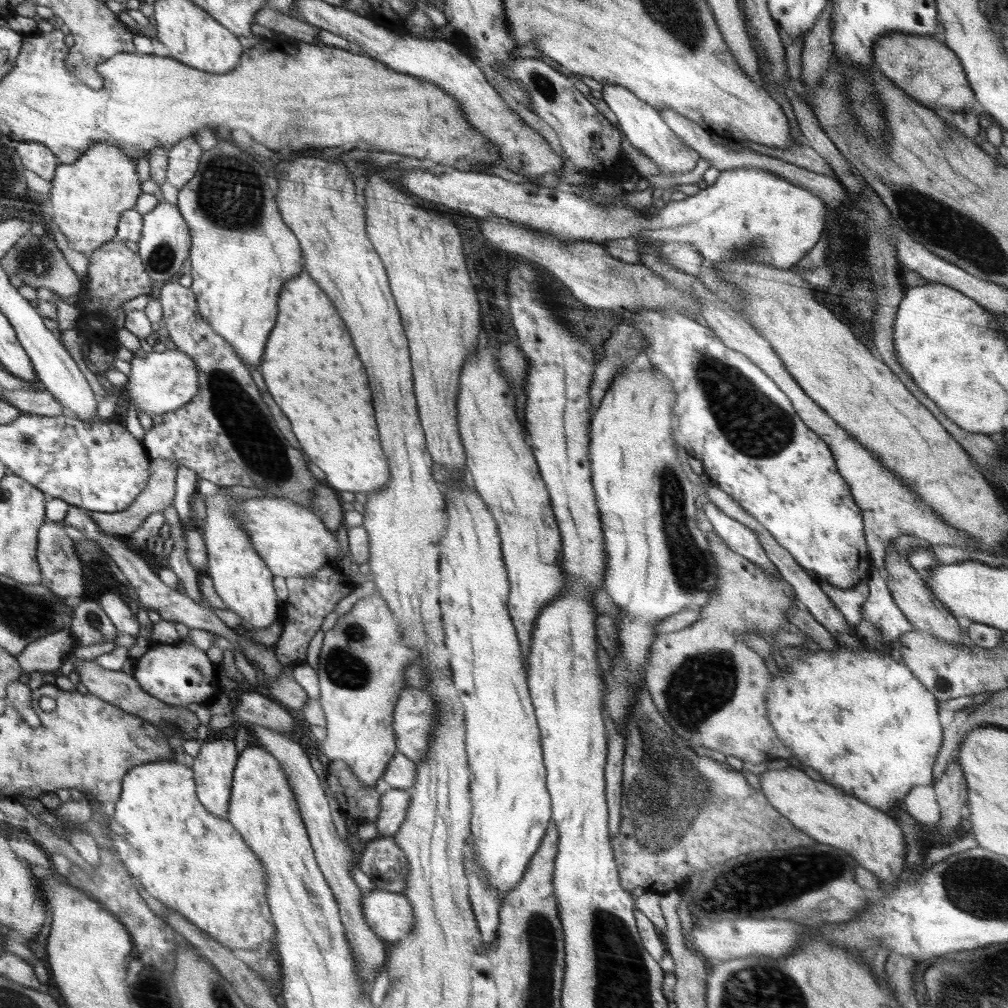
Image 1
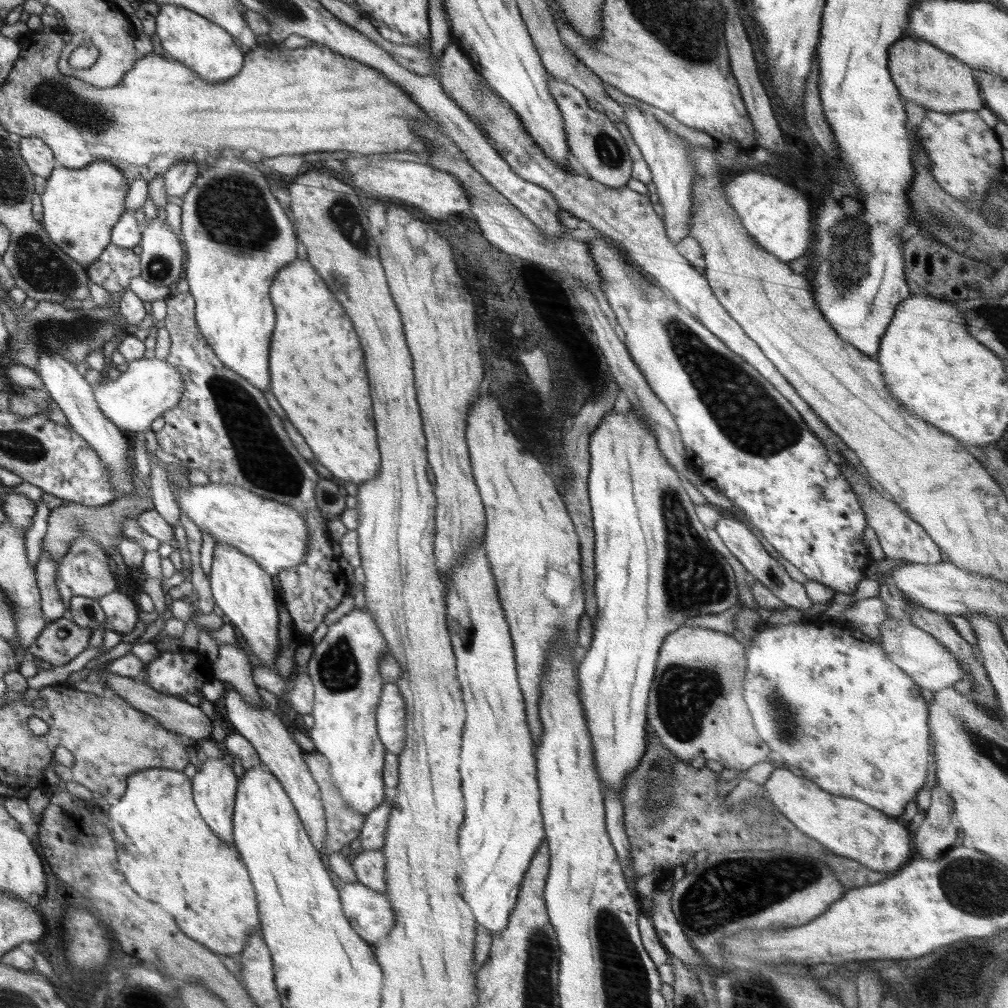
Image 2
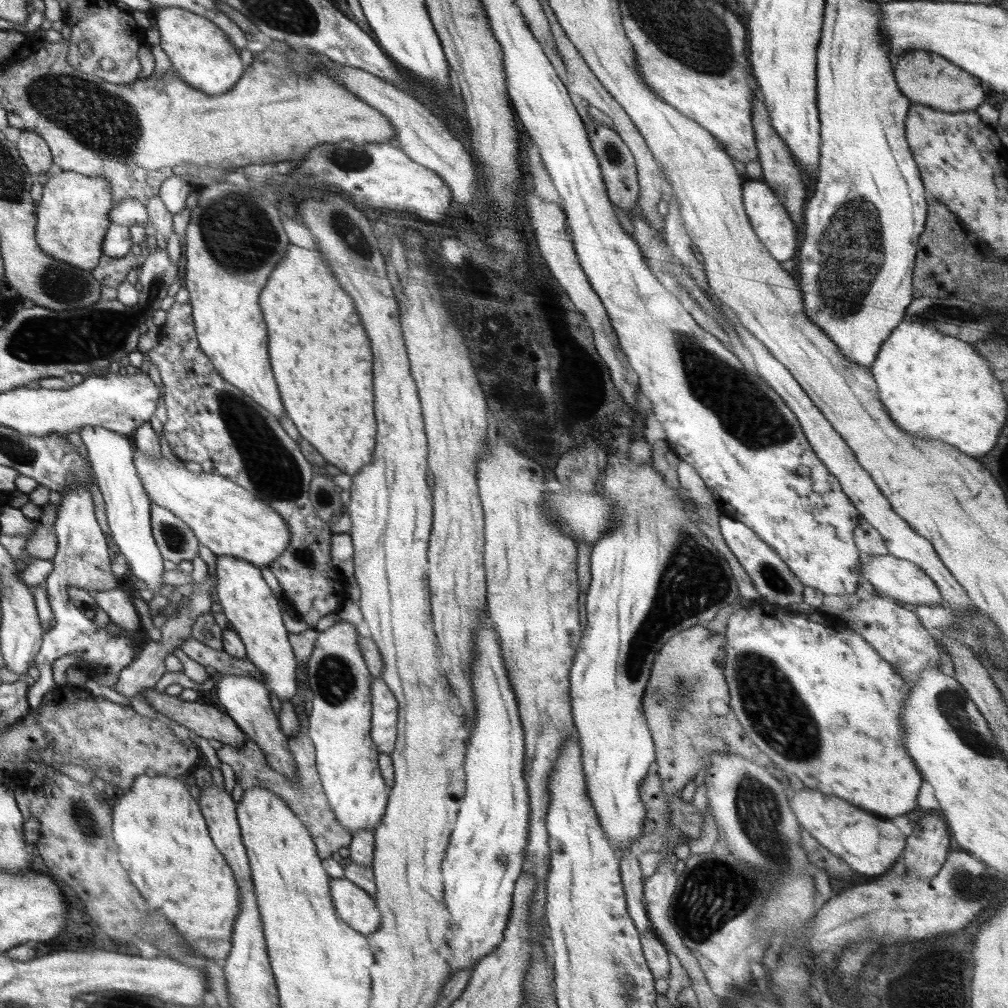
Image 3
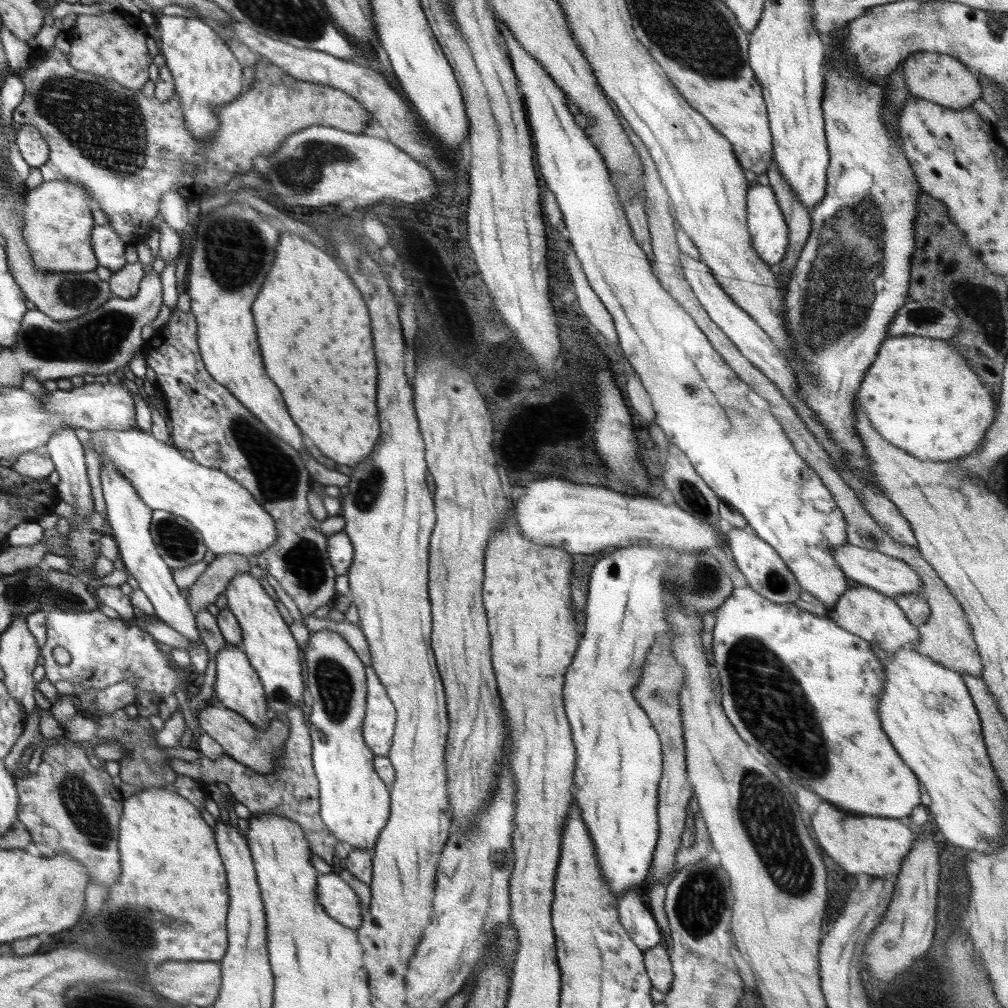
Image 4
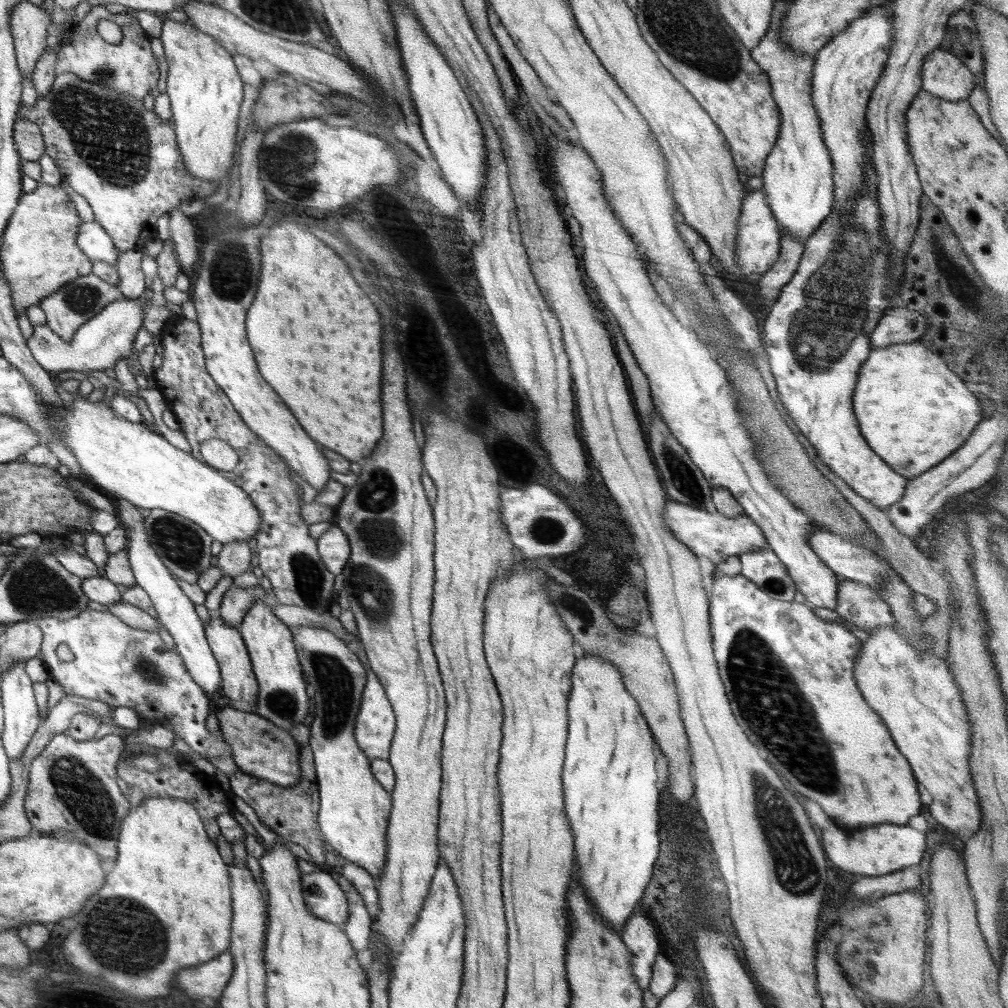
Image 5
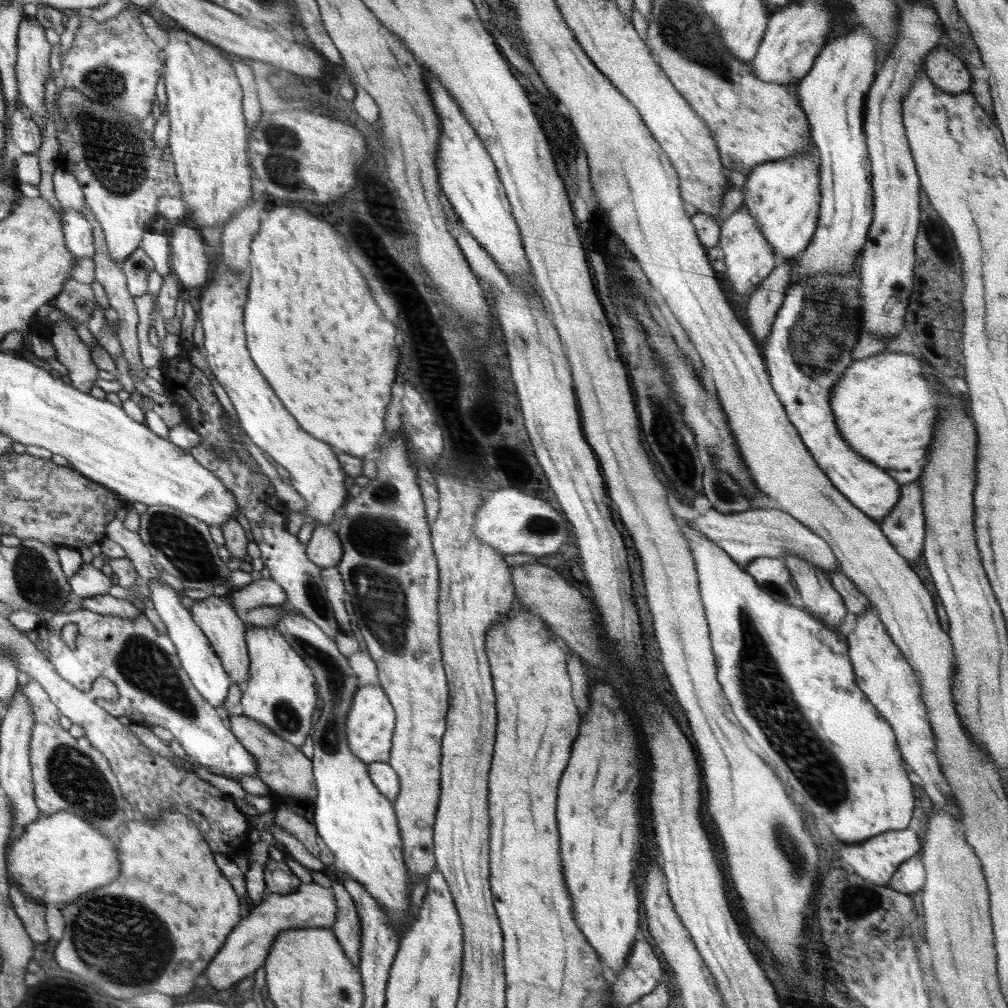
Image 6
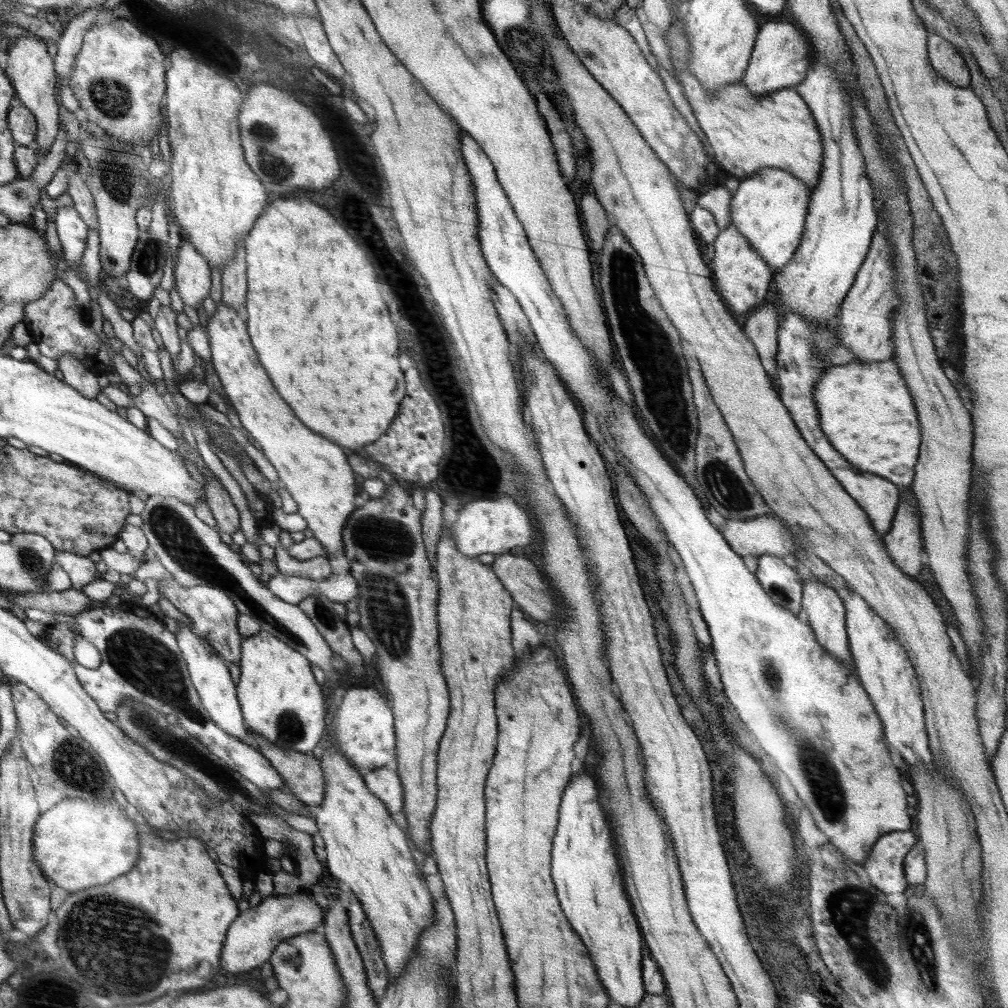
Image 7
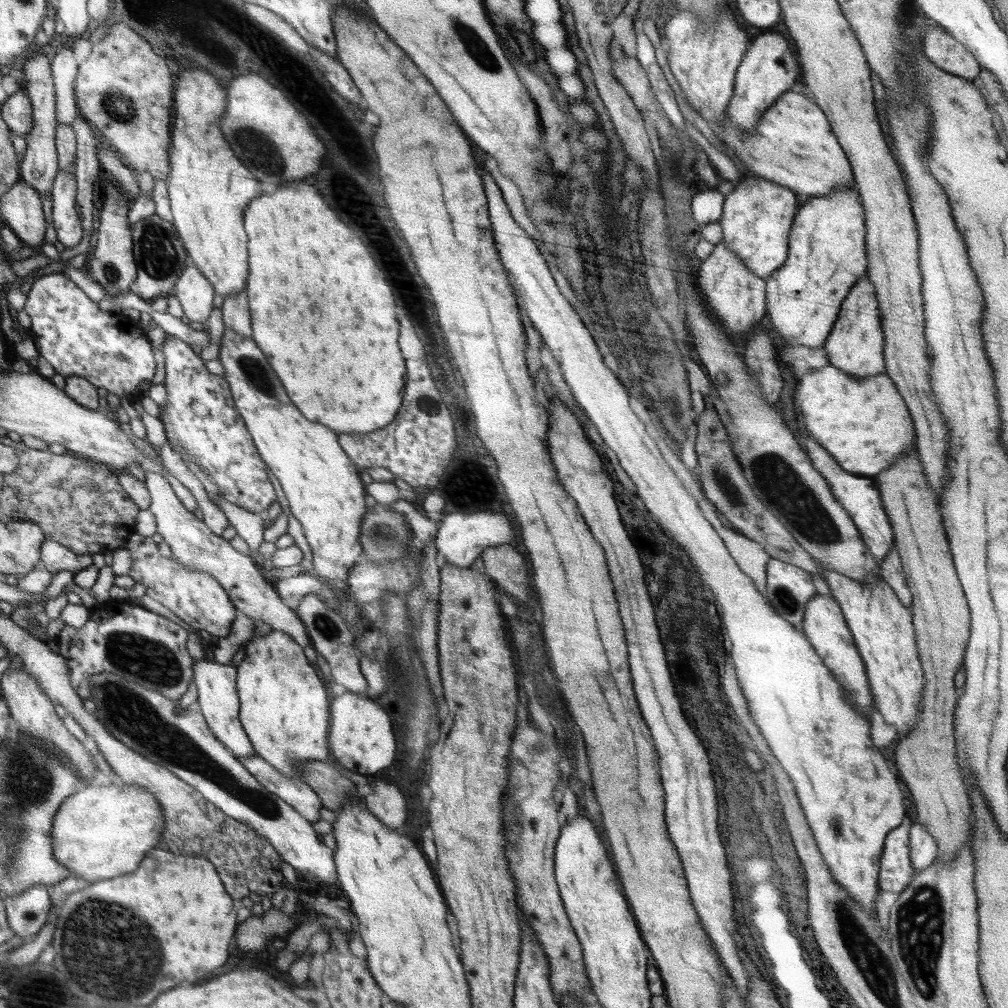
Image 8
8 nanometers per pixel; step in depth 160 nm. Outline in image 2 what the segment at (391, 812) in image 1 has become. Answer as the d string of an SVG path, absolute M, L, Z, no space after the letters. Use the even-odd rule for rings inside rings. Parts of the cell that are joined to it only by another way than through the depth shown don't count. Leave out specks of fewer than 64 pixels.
M387 795L387 800L375 811L370 812L364 818L358 839L361 842L360 852L370 852L370 850L380 850L385 841L386 825L388 825L388 815L390 815L390 801L392 795Z

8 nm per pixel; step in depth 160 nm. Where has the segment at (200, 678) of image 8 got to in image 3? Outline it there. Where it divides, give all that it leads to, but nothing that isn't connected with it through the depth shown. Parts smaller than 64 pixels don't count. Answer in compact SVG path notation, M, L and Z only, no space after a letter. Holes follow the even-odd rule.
M84 427L79 434L88 449L89 462L103 494L105 513L115 544L127 558L129 572L145 582L152 592L160 586L160 574L164 570L163 556L160 556L154 530L151 528L151 499L135 467L132 446L126 435L102 427Z

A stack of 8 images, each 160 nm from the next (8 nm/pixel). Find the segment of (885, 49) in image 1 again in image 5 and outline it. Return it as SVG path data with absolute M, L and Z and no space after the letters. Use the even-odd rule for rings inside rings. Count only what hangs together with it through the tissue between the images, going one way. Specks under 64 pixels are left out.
M940 48L925 56L921 77L921 90L952 102L967 99L978 83L957 56Z

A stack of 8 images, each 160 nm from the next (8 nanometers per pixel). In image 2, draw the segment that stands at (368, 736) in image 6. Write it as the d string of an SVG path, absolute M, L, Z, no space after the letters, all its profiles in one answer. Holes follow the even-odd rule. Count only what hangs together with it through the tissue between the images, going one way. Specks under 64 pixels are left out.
M386 682L376 713L378 733L384 748L399 755L406 746L406 701L399 685Z

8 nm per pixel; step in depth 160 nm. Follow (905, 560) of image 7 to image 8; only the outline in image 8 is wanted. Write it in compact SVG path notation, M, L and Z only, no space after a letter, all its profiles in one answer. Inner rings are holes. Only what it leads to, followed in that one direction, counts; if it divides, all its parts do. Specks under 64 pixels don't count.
M895 546L887 552L879 565L881 566L881 578L891 586L900 602L910 608L913 598L908 588L899 552Z

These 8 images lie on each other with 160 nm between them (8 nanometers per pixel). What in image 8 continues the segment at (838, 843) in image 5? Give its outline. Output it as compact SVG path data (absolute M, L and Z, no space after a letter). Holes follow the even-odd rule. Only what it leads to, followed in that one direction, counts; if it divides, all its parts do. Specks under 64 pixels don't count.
M902 824L887 834L879 864L879 888L882 890L900 894L916 873L910 859L909 828Z

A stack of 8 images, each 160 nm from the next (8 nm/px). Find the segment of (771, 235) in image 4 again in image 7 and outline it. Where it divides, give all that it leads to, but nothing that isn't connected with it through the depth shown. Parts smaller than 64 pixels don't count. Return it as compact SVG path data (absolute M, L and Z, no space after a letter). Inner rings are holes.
M732 224L719 231L713 242L715 255L710 265L712 280L722 300L734 315L741 315L759 307L766 300L768 290L772 289L774 271L764 262L748 242L748 239Z

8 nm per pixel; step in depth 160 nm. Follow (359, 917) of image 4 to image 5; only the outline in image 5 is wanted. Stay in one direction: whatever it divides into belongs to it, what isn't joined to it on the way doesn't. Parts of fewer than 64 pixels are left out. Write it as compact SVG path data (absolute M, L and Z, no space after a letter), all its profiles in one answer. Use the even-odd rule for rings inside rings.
M322 870L304 873L302 889L307 907L321 920L341 927L348 921L347 896L330 873Z

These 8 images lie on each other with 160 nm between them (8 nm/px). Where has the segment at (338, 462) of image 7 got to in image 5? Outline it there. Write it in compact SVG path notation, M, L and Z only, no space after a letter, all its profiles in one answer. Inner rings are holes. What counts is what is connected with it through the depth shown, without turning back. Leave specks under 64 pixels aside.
M230 226L224 232L204 240L200 258L202 261L194 284L192 304L198 313L197 324L201 329L206 371L214 378L216 385L227 393L248 428L319 492L332 476L330 461L322 456L316 442L300 428L280 396L262 378L246 338L246 316L260 276L260 238L248 233L244 227Z

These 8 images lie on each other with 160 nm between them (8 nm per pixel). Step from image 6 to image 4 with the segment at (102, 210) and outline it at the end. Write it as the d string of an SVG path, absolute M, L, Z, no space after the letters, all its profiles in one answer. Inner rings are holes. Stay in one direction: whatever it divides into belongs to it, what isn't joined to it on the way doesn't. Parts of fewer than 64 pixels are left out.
M55 46L48 48L48 50L36 51L31 57L31 61L27 70L25 70L19 79L23 82L25 93L22 102L14 109L12 116L13 123L18 127L20 125L30 125L39 128L39 132L46 138L47 144L50 146L50 161L58 172L61 172L64 176L64 180L80 183L92 200L95 200L110 219L110 225L115 228L115 231L119 233L125 243L138 244L145 241L149 232L154 229L151 225L151 220L155 216L159 215L159 204L168 191L177 191L179 188L186 188L186 186L192 186L196 183L196 186L206 186L206 188L219 189L224 184L230 182L230 178L234 178L237 173L244 173L250 171L253 168L252 160L256 156L264 156L267 158L271 154L274 154L278 150L278 146L286 140L286 136L294 134L294 132L302 131L304 128L314 126L314 124L324 124L324 126L343 129L344 132L350 133L363 133L364 128L368 126L370 122L371 114L367 112L367 109L363 107L355 99L355 97L348 96L348 93L342 92L340 89L331 87L330 85L322 86L320 83L310 83L308 81L300 80L289 73L286 73L275 65L270 59L265 56L261 56L260 60L255 65L255 80L252 85L245 89L244 94L240 95L234 102L228 103L224 107L220 107L216 110L216 118L222 121L222 126L218 130L215 138L207 141L198 140L187 127L187 121L183 116L183 107L180 105L179 96L174 93L166 101L160 101L154 96L147 97L141 90L135 91L126 88L119 82L112 79L96 76L89 72L82 72L72 68L70 61L66 55Z

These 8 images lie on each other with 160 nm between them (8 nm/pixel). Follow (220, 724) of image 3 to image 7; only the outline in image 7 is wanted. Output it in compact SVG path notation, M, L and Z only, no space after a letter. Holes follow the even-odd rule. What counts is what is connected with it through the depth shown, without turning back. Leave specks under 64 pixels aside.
M251 732L250 743L263 753L286 779L284 793L290 793L307 806L320 805L327 798L327 782L322 761L311 753L278 748L263 736Z

